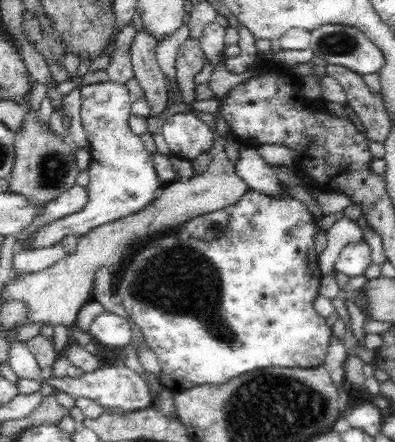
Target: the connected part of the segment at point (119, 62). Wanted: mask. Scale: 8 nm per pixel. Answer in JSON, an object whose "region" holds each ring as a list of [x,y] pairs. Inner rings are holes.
{"region":[[[133,22],[125,25],[118,34],[116,49],[112,52],[112,61],[106,72],[110,82],[125,86],[128,80],[134,78],[134,70],[130,59],[130,46],[137,34]]]}

